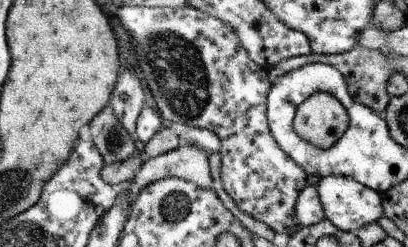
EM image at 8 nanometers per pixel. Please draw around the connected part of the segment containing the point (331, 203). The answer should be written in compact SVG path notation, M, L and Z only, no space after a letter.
M325 176L317 183L318 194L325 218L338 228L338 230L353 231L360 230L362 226L377 223L384 217L382 206L382 194L376 189L368 188L360 184L360 181L347 176Z

